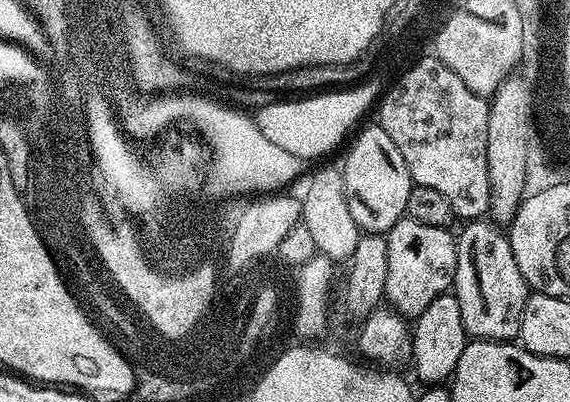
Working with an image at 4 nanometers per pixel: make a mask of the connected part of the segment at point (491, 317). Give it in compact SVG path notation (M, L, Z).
M474 219L463 225L466 226L462 234L459 232L456 237L458 258L452 292L460 303L460 319L464 319L467 338L514 341L522 331L528 286L524 275L520 275L520 267L516 267L510 238L497 224L486 219Z

